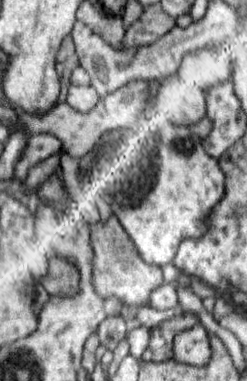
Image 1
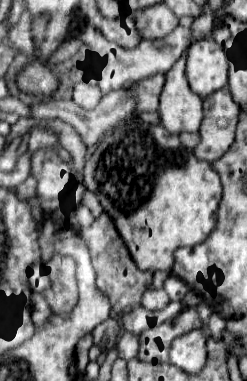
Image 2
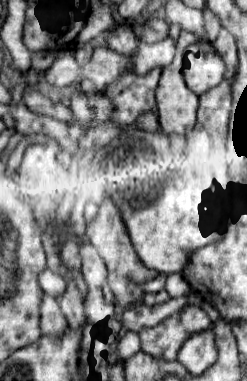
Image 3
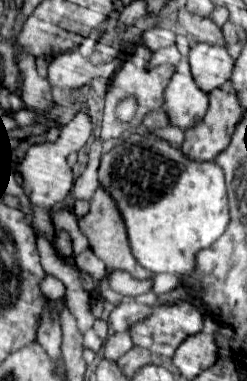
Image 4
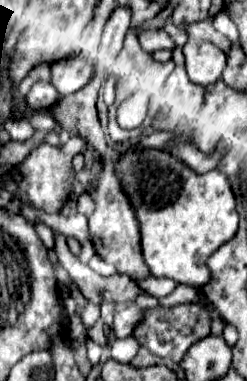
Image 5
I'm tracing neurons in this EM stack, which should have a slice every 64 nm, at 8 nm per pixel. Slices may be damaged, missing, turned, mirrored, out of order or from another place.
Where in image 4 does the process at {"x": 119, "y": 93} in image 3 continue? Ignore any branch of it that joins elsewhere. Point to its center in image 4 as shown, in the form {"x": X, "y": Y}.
{"x": 135, "y": 80}

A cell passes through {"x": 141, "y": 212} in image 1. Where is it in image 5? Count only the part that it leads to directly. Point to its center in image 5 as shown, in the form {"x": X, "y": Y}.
{"x": 183, "y": 217}

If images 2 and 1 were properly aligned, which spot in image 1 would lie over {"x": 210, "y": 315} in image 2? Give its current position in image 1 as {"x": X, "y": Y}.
{"x": 216, "y": 309}

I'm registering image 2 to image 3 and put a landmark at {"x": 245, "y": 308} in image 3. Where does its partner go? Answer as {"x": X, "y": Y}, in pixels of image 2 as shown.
{"x": 239, "y": 309}

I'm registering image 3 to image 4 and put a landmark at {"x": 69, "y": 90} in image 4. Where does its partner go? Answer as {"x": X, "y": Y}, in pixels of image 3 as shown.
{"x": 63, "y": 91}

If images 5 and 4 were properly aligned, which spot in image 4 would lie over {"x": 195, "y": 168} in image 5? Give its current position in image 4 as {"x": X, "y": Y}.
{"x": 188, "y": 164}

